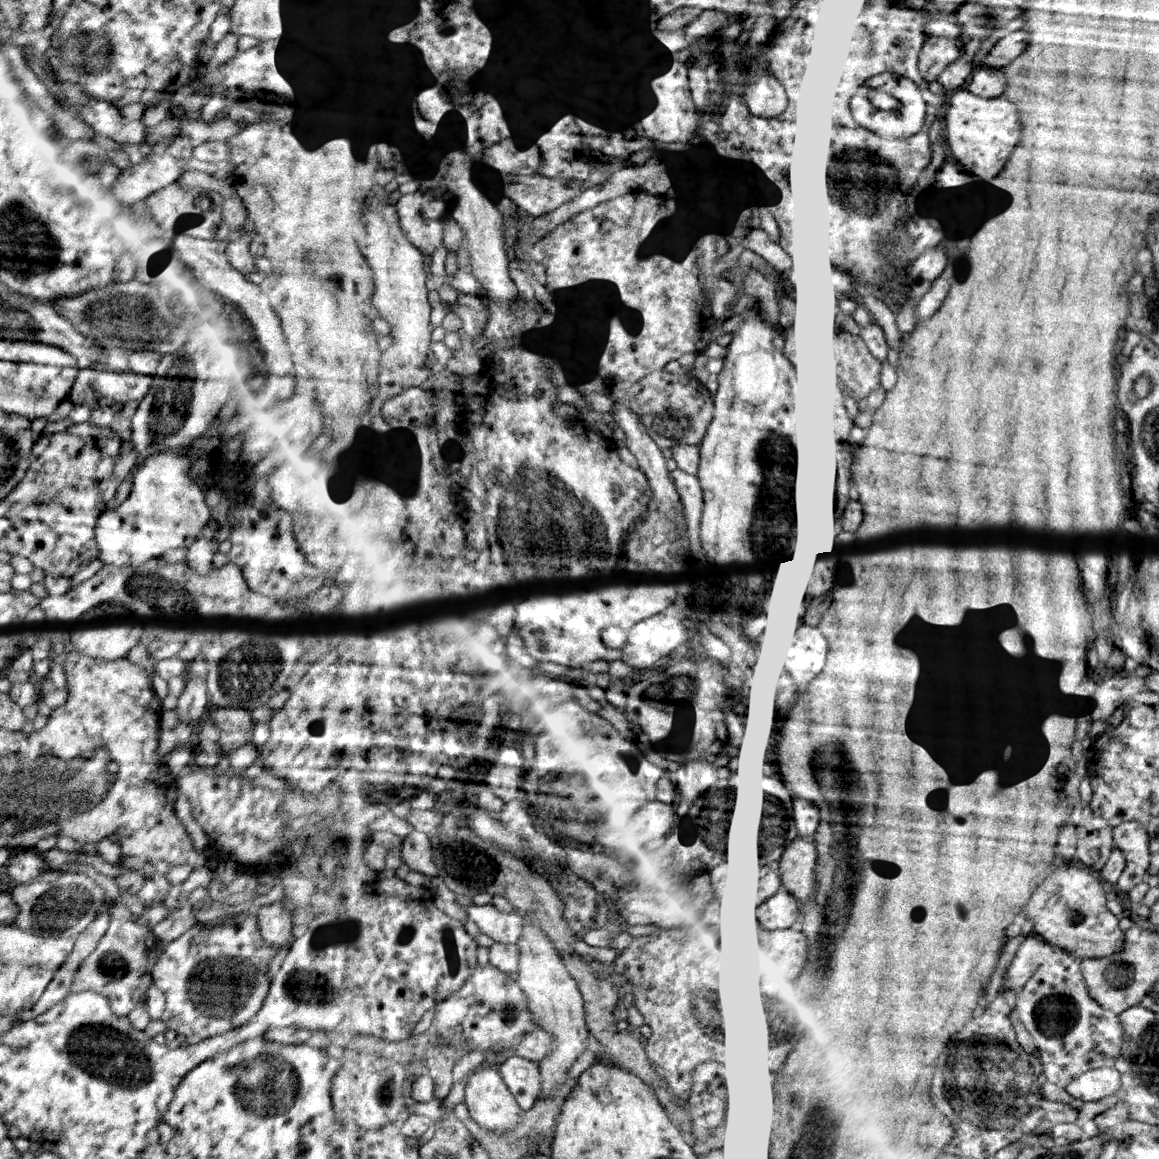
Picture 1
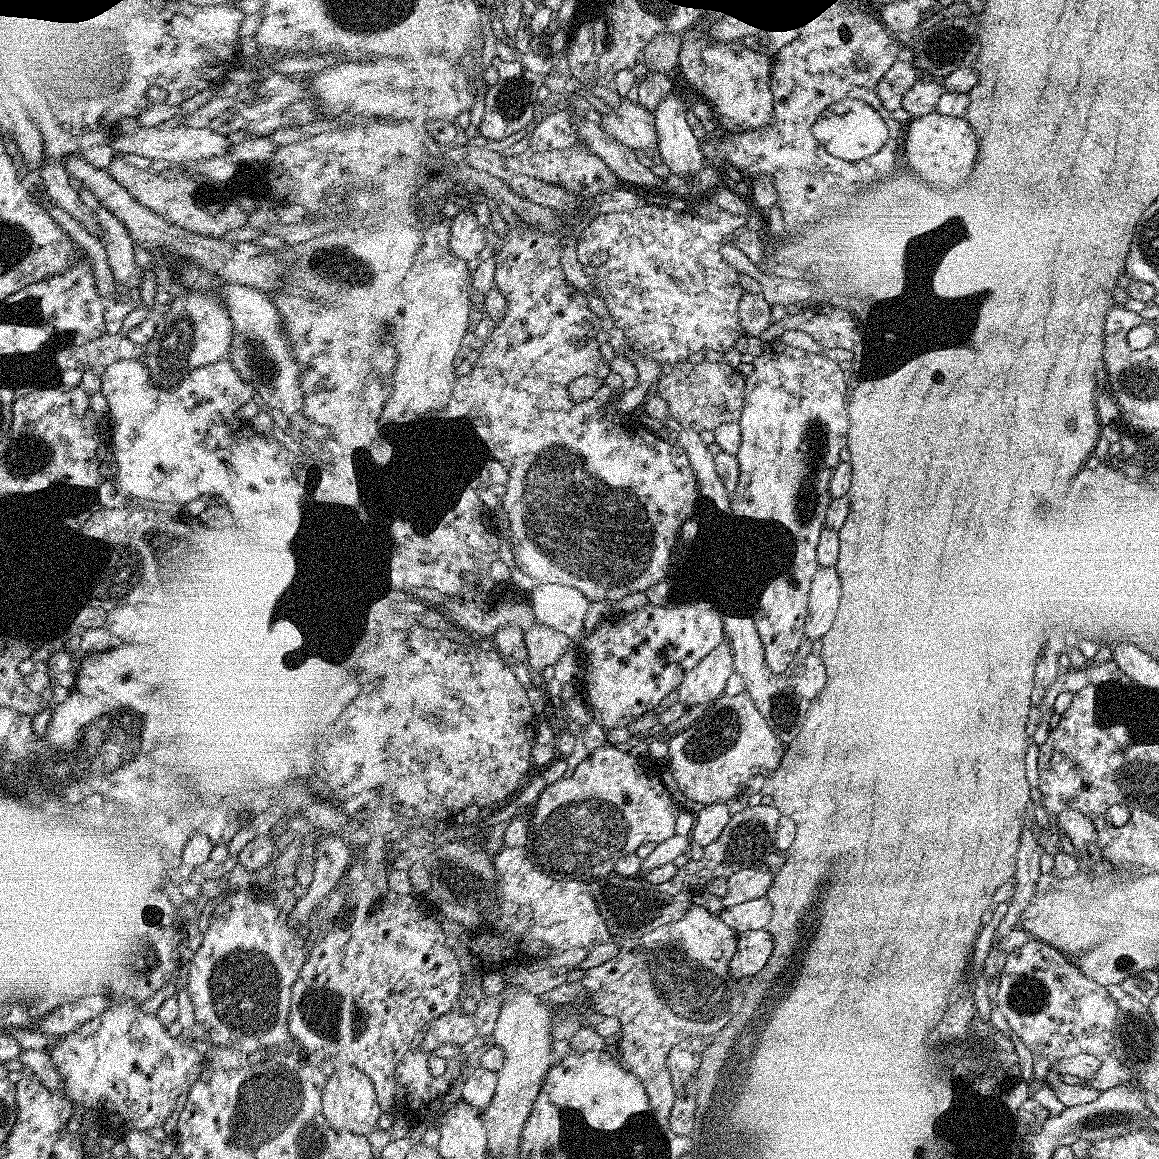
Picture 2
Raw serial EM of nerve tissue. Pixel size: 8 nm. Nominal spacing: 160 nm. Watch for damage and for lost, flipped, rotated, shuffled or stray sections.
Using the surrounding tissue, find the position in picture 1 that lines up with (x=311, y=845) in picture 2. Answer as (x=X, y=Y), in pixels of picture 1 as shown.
(x=287, y=836)

